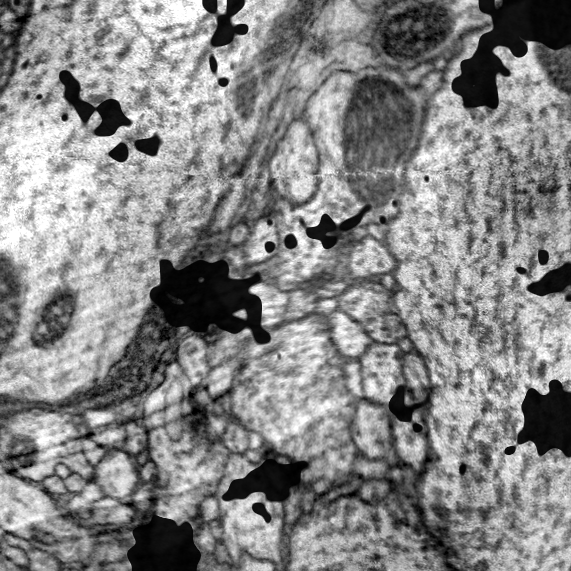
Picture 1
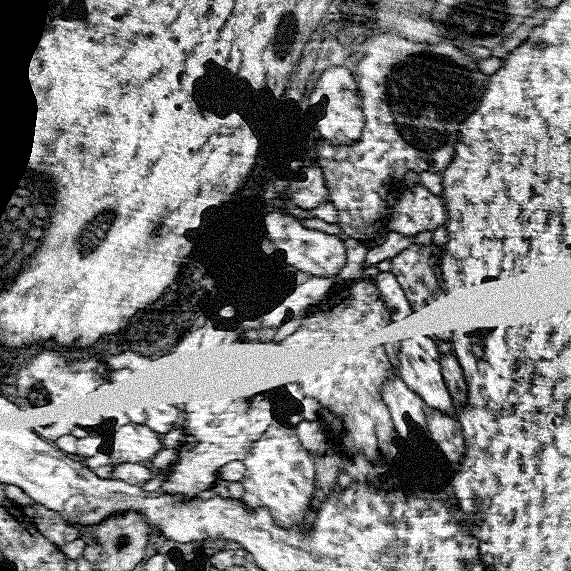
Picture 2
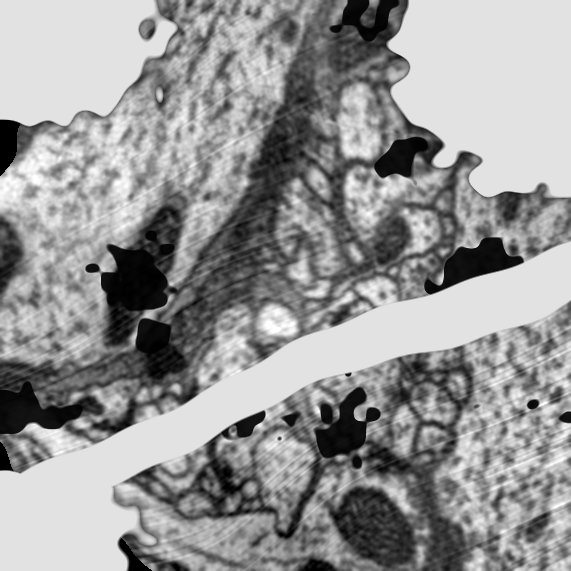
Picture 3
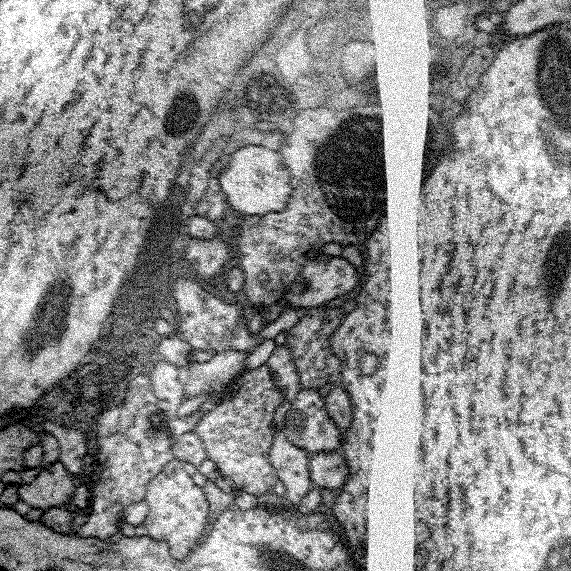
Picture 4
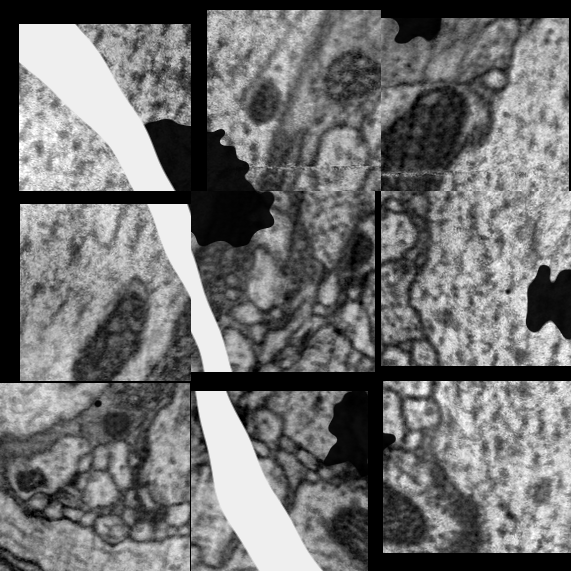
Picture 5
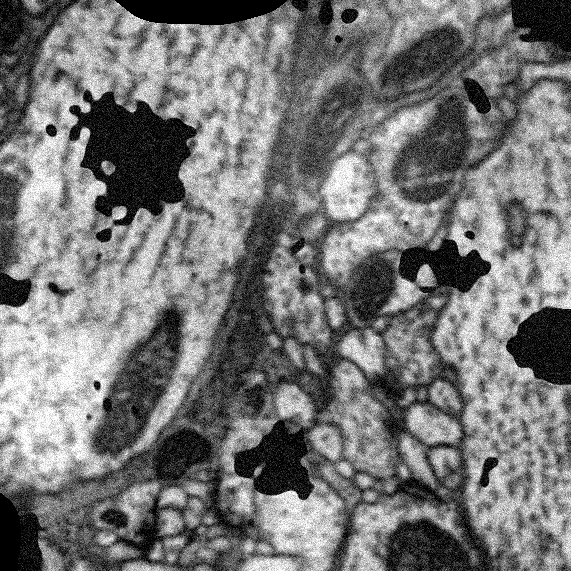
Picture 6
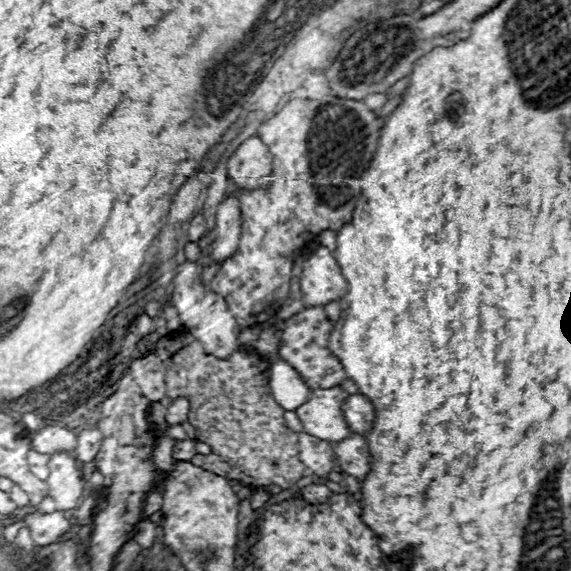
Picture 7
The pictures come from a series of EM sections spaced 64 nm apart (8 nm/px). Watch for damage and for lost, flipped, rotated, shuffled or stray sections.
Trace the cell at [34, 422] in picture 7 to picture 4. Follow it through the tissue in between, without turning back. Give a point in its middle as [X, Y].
[73, 445]

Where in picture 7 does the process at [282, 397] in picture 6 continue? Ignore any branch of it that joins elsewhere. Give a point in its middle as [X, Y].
[149, 373]

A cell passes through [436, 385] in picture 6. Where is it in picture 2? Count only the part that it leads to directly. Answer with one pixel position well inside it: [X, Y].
[452, 373]

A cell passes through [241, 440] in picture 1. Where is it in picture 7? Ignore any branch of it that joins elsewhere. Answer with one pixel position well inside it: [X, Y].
[184, 451]

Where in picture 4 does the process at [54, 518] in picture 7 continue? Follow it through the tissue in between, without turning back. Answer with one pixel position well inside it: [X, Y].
[60, 520]

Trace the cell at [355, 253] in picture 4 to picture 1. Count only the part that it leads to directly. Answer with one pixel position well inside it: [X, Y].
[377, 231]

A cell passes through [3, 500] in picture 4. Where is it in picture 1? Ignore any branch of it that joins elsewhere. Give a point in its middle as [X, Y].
[75, 483]

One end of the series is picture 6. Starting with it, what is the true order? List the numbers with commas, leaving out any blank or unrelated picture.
6, 3, 5, 4, 2, 1, 7

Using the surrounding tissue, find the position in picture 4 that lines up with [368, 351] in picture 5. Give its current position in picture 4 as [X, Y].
[288, 394]

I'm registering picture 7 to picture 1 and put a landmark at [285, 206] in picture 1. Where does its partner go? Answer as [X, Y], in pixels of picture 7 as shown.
[246, 202]

